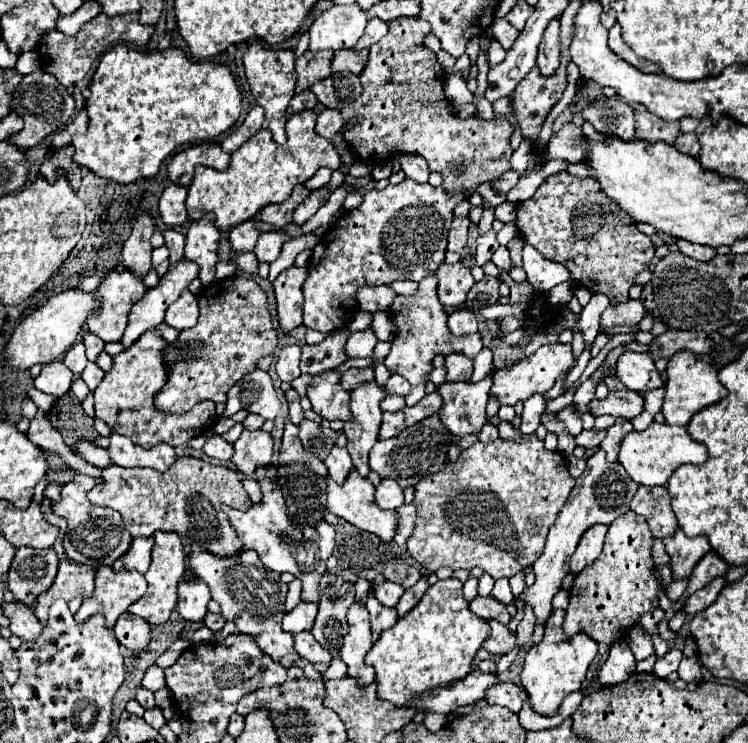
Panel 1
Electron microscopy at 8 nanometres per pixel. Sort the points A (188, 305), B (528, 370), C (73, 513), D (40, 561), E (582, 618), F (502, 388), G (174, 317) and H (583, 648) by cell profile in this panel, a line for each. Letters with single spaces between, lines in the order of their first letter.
A G
B F
C
D
E
H

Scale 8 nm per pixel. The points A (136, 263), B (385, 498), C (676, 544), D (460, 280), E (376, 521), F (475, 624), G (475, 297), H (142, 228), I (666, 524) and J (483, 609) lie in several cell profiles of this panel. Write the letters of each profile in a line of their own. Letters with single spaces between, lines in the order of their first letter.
A H
B
C
D
E
F
G
I
J

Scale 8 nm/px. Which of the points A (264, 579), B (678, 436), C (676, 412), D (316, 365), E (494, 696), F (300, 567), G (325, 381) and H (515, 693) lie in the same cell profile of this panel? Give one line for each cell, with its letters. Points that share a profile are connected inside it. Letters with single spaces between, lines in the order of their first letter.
A
B
C
D
E H
F
G

